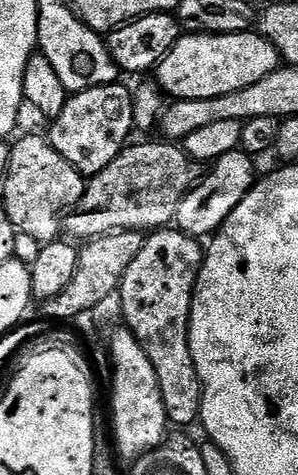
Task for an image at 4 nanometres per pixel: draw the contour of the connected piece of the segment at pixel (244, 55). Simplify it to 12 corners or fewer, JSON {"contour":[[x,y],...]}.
{"contour":[[185,33],[155,68],[174,100],[223,97],[279,66],[260,33]]}

